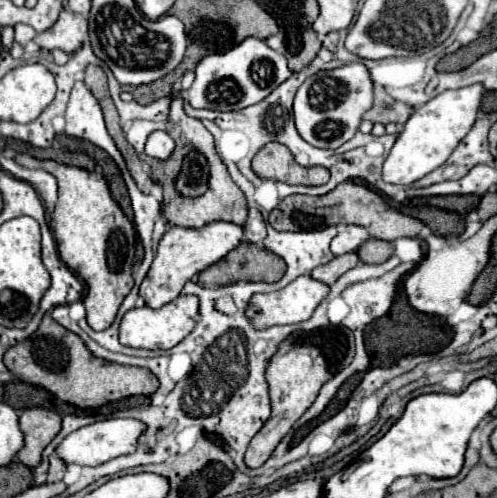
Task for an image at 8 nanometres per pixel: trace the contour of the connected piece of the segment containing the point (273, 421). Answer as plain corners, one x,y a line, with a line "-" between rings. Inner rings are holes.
327,326
313,332
299,332
289,336
277,350
277,354
271,358
267,366
267,382
269,382
269,396
271,396
271,418
265,422
265,426
255,434
251,440
245,462
251,468
259,468
267,462
267,458
273,454
277,444
285,438
285,434
291,430
291,426
303,416
303,412
315,402
321,386
331,380
339,370
351,364
355,356
355,342
353,334
345,326

